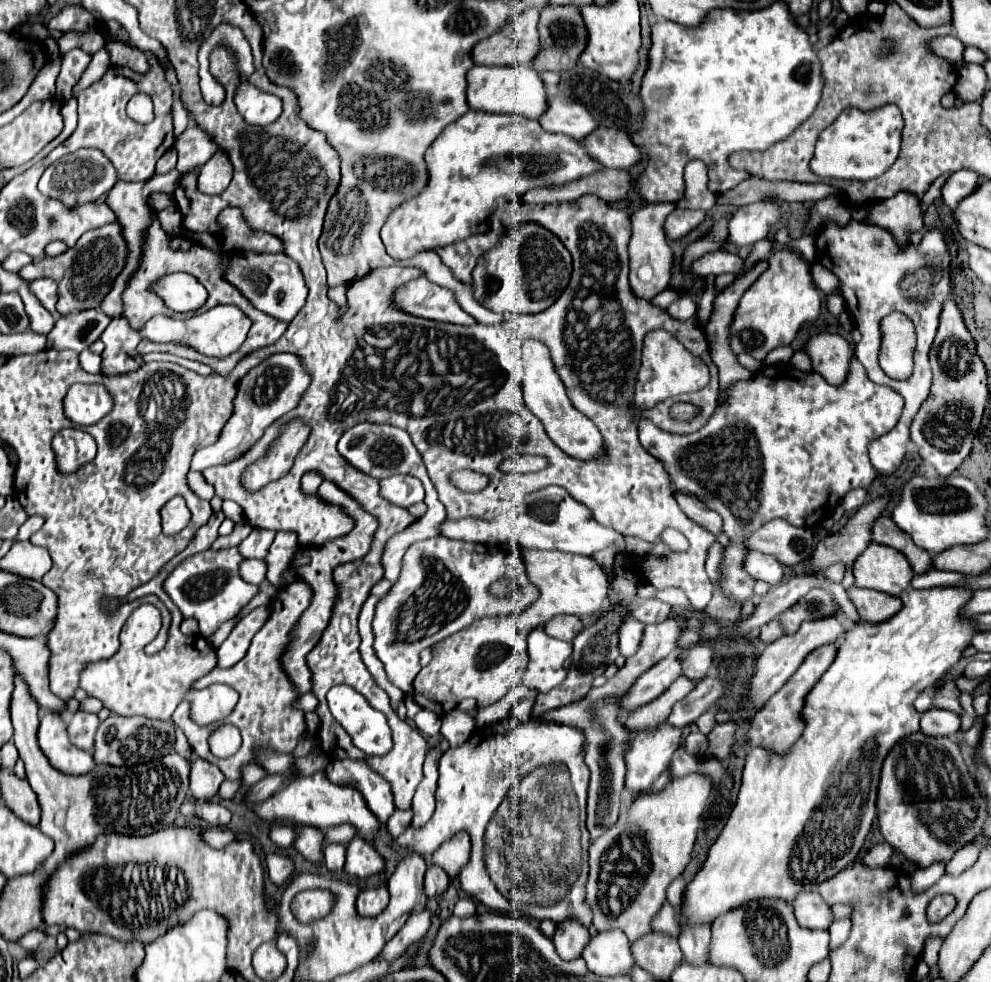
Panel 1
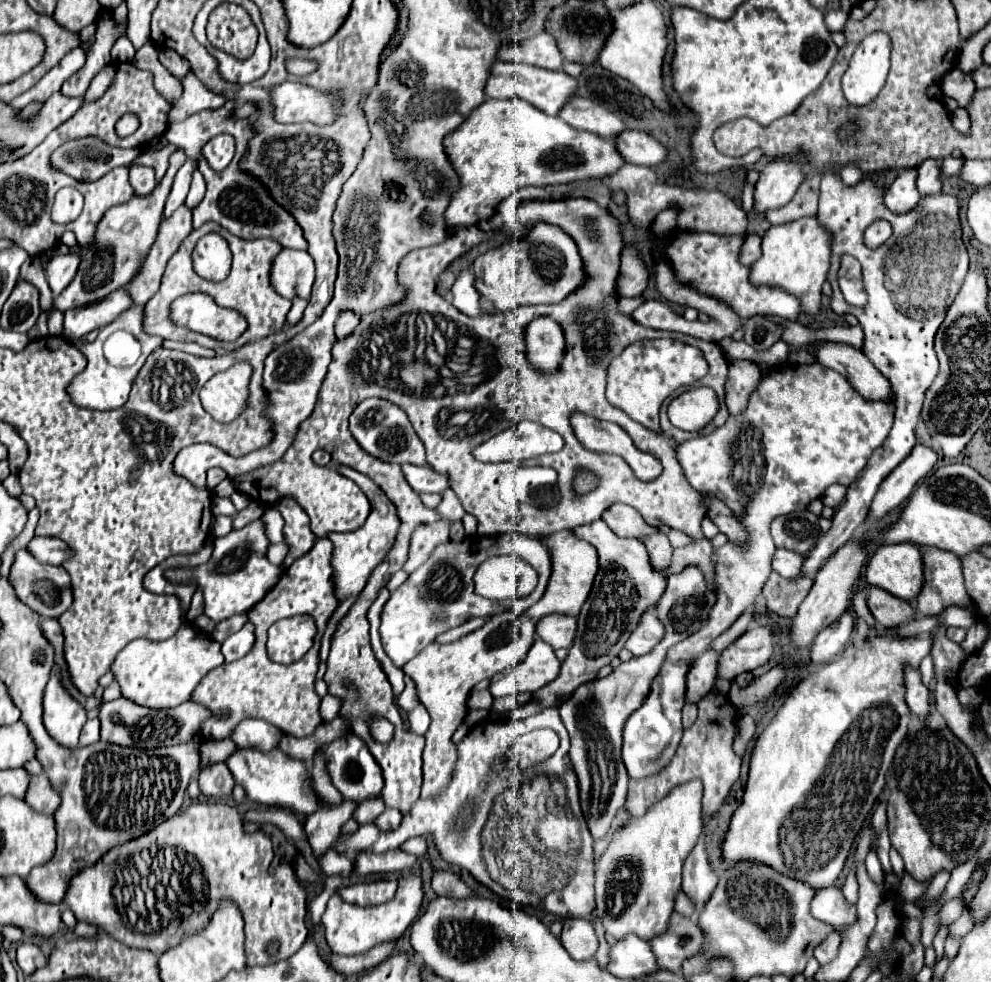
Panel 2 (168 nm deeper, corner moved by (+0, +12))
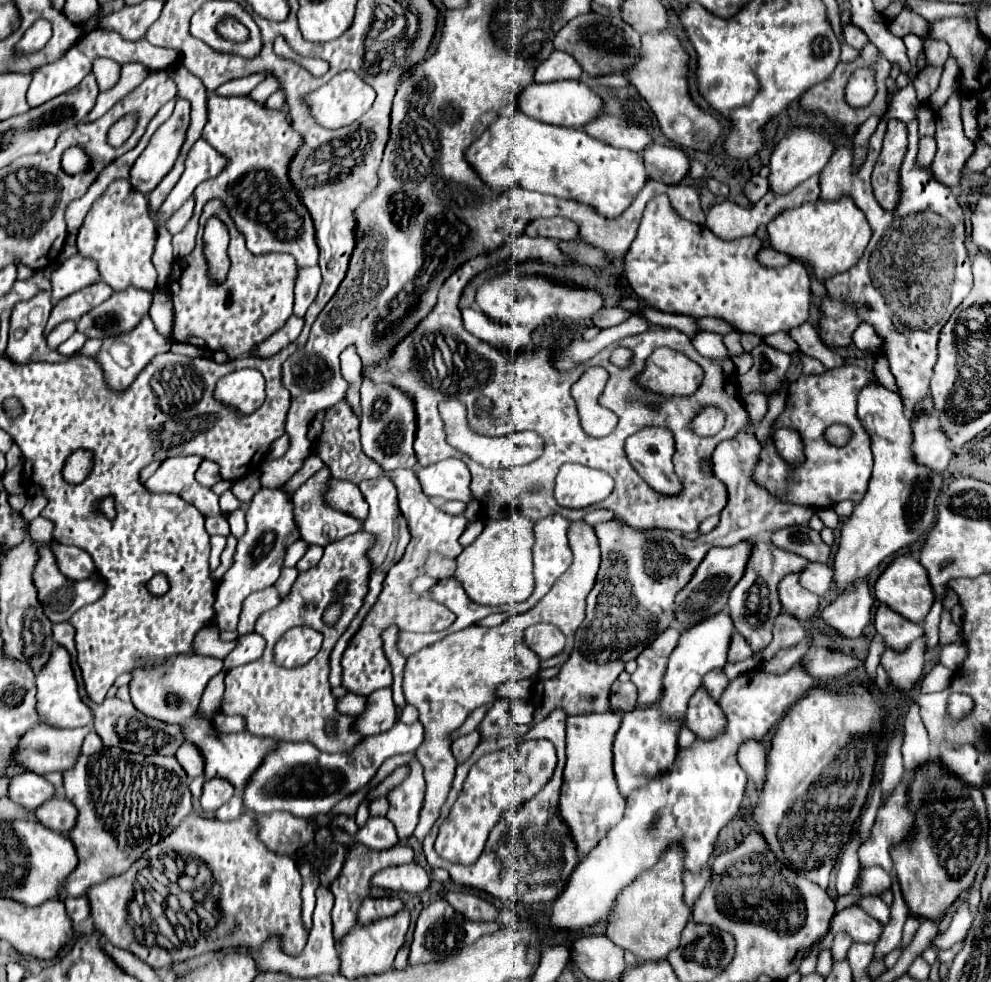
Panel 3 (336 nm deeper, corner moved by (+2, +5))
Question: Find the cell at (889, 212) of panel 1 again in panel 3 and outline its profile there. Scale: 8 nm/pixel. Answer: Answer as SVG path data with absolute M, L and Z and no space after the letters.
M956 93L938 111L936 143L938 143L938 151L932 161L932 169L936 169L936 177L940 177L940 181L944 181L944 185L948 187L960 185L962 169L968 157L974 153L974 143L964 137L960 99Z

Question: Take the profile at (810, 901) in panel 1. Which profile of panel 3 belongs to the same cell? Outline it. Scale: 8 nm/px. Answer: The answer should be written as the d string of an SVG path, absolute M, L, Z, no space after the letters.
M846 907L838 915L832 917L830 931L848 931L858 943L876 943L884 931L884 925L870 917L862 907Z

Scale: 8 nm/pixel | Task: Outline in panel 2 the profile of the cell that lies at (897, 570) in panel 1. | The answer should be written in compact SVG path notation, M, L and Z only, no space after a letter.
M908 542L900 544L890 544L890 546L880 546L874 556L868 560L866 566L866 582L872 586L878 586L898 598L912 600L918 596L918 590L922 588L922 558L920 550L916 546L910 546Z

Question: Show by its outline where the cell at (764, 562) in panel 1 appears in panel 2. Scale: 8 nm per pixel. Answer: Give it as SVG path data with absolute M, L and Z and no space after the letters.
M776 548L772 558L772 570L778 572L782 578L794 578L798 576L802 562L804 562L802 554L792 554L786 548Z

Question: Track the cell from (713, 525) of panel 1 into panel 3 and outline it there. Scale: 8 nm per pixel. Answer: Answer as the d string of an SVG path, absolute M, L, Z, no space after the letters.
M766 541L756 543L756 553L752 553L752 561L748 561L748 569L744 571L744 577L738 581L738 585L732 589L728 601L728 613L734 621L734 627L748 641L754 653L760 653L772 641L772 627L782 611L782 603L778 597L778 583L788 573L802 571L806 565L808 561L800 555L778 549Z

